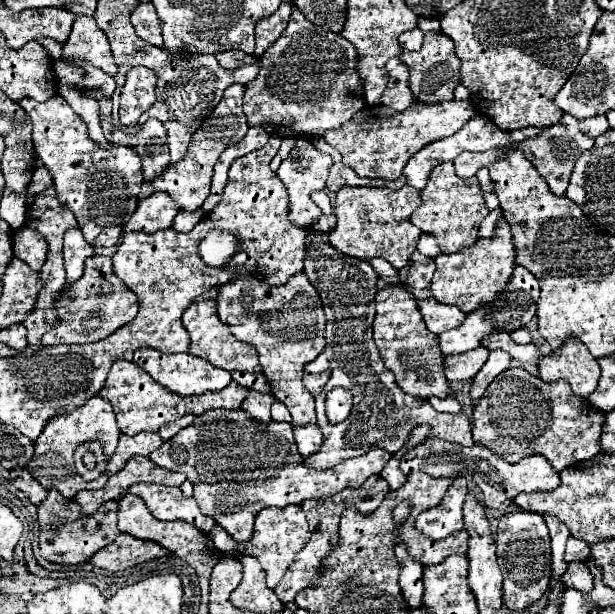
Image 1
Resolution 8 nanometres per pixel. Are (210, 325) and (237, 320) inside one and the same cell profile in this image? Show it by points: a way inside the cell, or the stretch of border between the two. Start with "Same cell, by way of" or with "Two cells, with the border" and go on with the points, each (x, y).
Two cells, with the border (216, 301), (219, 319), (229, 326), (231, 333), (242, 342), (257, 348), (259, 363), (263, 368), (263, 372)

